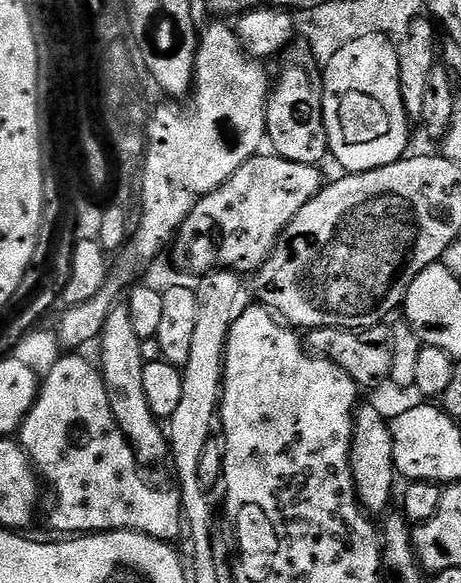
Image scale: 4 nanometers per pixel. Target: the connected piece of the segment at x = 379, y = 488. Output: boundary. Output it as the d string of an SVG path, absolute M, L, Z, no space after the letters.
M362 402L353 416L353 434L349 440L349 464L353 488L357 490L357 501L366 512L390 510L389 502L393 499L393 477L395 470L390 420L377 407Z

